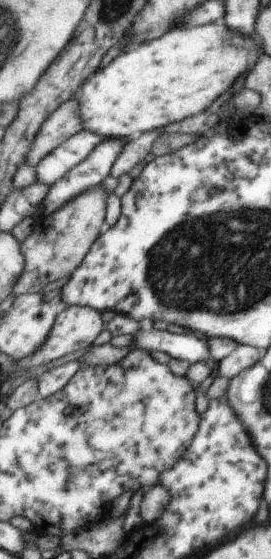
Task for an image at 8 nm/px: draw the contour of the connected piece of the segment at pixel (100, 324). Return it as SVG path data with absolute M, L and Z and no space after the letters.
M68 306L56 320L50 339L34 355L17 361L18 367L28 369L47 365L56 359L68 357L82 349L93 347L106 330L102 312L93 307Z

